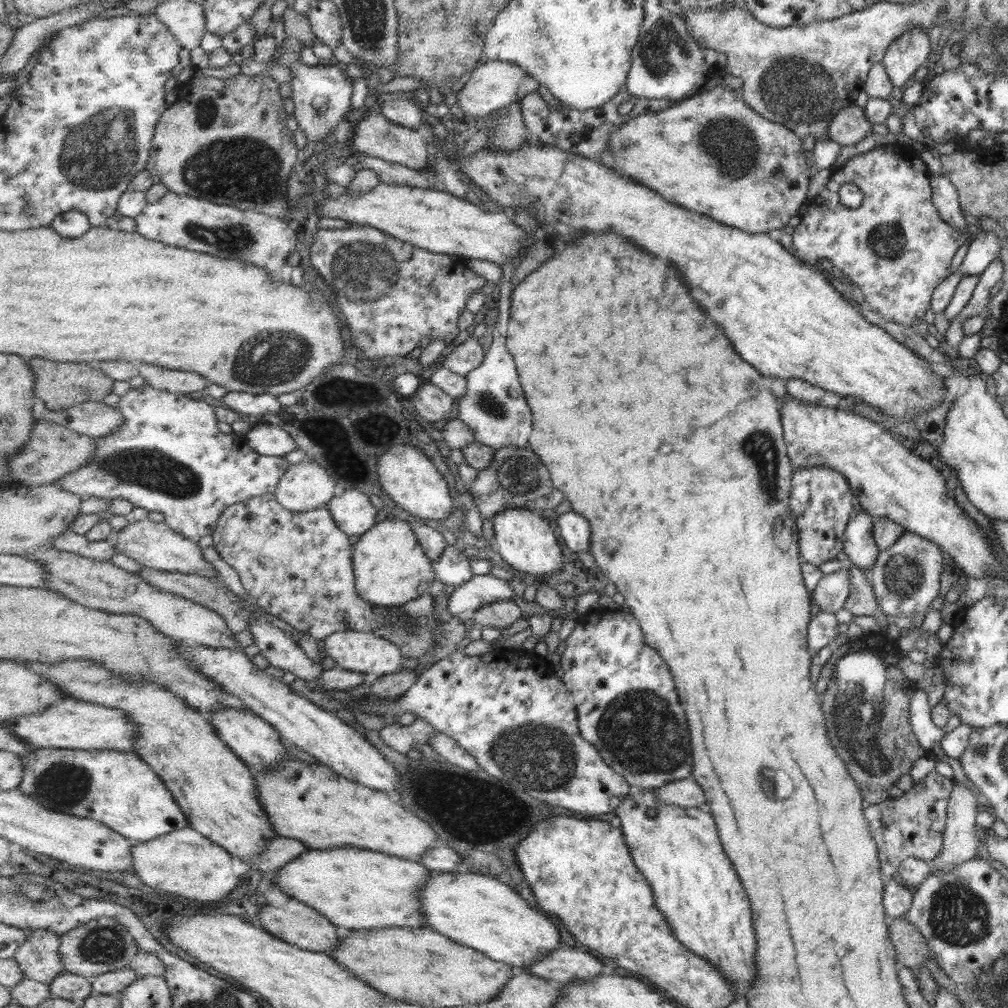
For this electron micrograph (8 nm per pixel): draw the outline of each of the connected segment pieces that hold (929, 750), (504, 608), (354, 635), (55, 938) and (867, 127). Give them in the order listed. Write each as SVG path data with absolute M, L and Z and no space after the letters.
M916 689L910 696L908 702L908 723L917 739L919 746L923 749L924 758L934 762L947 760L940 749L940 740L943 738L943 731L937 728L930 719L930 708L927 704L925 691Z
M509 600L486 604L477 610L473 620L486 627L493 627L501 630L515 624L517 620L523 618L523 610L515 602Z
M336 632L334 635L328 636L324 642L328 663L341 669L366 673L370 678L397 673L401 670L399 664L405 657L399 645L393 644L386 638L377 636L374 632Z
M32 930L30 938L18 948L15 961L26 979L51 984L62 975L64 965L60 956L61 936L51 930Z
M854 104L836 111L827 125L829 140L838 147L857 144L865 140L871 131L871 124L867 122L863 109Z

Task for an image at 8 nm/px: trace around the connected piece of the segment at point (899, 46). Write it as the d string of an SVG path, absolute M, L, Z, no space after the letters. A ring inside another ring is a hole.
M915 27L888 45L880 62L893 88L910 83L915 71L926 64L931 50L928 35Z

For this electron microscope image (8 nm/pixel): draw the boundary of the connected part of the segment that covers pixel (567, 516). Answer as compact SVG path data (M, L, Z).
M567 512L558 518L560 536L565 545L574 552L590 552L591 524L581 514Z

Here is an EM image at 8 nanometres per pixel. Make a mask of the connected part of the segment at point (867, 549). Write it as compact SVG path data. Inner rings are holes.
M861 510L850 517L843 531L842 551L847 556L847 565L853 564L864 573L869 573L878 554L872 538L873 517Z

